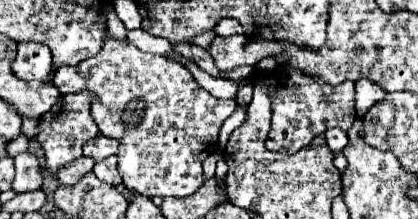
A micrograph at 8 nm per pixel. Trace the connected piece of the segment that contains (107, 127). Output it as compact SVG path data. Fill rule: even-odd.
M107 35L105 45L103 45L103 49L101 49L101 53L99 53L97 57L91 57L91 59L83 61L79 67L61 67L61 69L55 73L53 85L55 85L61 93L79 93L79 91L85 91L85 89L91 91L91 93L95 93L93 103L91 103L91 115L93 115L93 119L95 119L95 123L97 123L97 127L99 127L99 131L101 131L103 135L115 137L115 139L119 141L119 153L117 153L117 157L119 157L119 173L121 173L121 177L123 177L123 185L125 185L127 189L133 189L133 191L137 191L137 193L141 193L141 195L147 195L147 197L155 197L155 195L159 195L159 197L187 197L187 195L195 193L195 191L203 185L203 181L205 181L205 179L203 179L203 171L201 171L201 163L205 161L205 157L207 157L209 153L215 153L215 151L217 151L219 129L221 129L223 121L225 121L227 117L231 117L231 113L237 109L237 103L235 103L233 99L229 99L229 101L217 99L217 97L213 97L211 93L207 93L203 87L199 87L197 81L193 79L193 75L191 75L183 65L179 65L179 63L175 63L175 61L169 61L169 59L165 59L165 57L161 57L161 55L143 53L143 51L139 51L133 43L119 43L119 41L115 41L113 37L109 37L109 35Z

